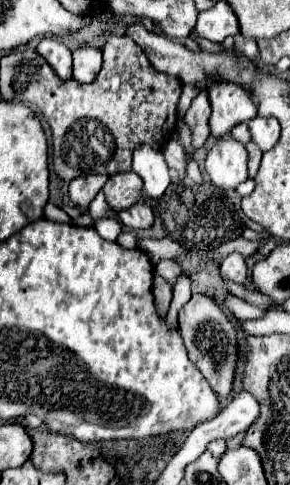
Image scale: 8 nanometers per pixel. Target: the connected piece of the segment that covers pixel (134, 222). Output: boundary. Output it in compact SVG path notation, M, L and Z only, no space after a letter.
M134 204L128 210L122 210L118 214L120 222L130 228L130 230L140 230L140 228L150 228L154 224L154 212L146 204Z

